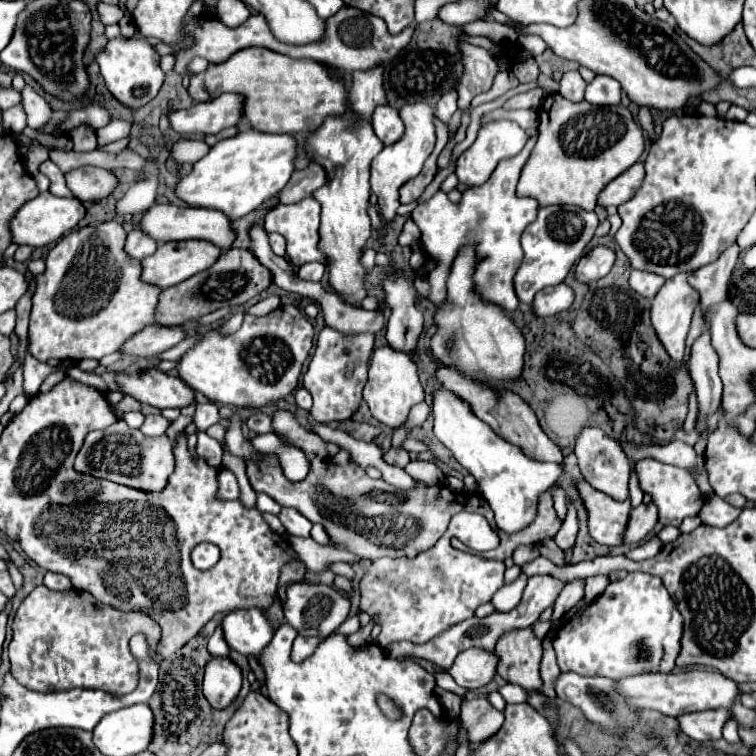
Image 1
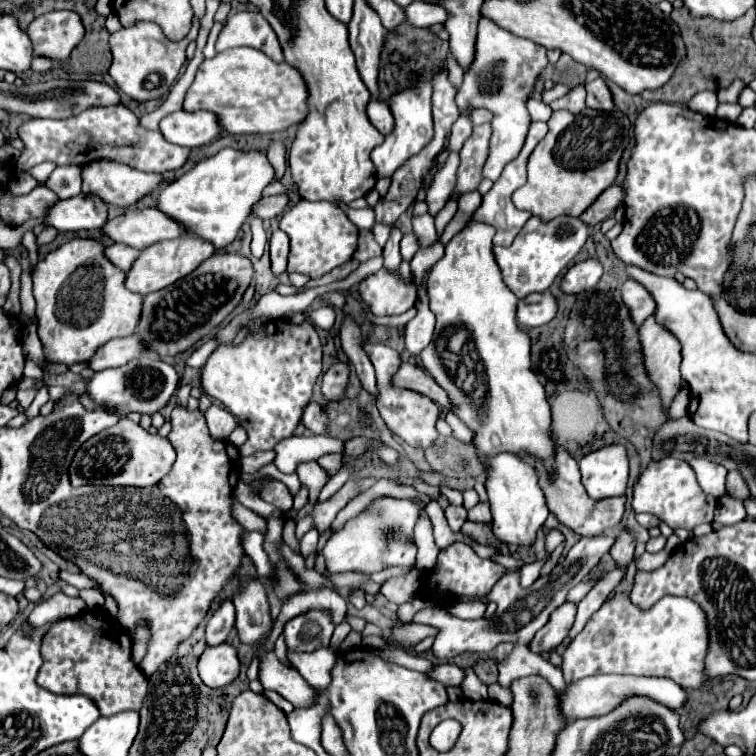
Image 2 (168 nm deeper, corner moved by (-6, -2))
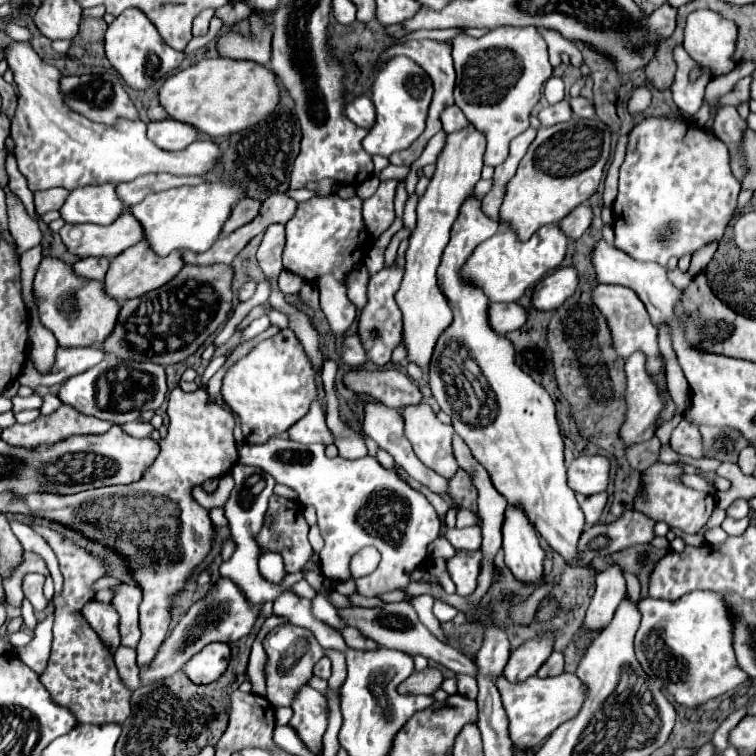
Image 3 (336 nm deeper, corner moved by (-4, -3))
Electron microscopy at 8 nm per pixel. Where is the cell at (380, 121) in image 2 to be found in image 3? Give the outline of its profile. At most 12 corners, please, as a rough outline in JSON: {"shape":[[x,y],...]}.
{"shape":[[358,97],[346,107],[348,119],[370,129],[376,119],[370,97]]}

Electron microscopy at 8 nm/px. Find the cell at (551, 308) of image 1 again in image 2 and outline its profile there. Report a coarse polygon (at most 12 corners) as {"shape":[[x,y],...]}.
{"shape":[[550,292],[518,300],[516,320],[524,328],[548,324],[556,314]]}

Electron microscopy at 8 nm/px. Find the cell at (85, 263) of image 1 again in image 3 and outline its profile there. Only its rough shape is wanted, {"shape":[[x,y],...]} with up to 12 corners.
{"shape":[[44,257],[40,323],[60,347],[102,345],[120,301],[102,281]]}

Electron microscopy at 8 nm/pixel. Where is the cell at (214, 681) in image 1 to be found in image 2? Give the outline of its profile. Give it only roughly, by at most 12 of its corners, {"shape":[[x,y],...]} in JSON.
{"shape":[[208,646],[198,658],[198,674],[210,688],[238,676],[236,648]]}

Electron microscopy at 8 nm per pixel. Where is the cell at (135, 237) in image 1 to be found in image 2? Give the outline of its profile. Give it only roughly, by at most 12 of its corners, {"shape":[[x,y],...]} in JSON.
{"shape":[[110,244],[104,256],[122,272],[128,272],[136,254],[124,244]]}

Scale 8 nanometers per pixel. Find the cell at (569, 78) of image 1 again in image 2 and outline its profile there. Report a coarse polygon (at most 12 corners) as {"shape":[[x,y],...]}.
{"shape":[[584,86],[550,102],[552,110],[580,114],[586,108]]}

